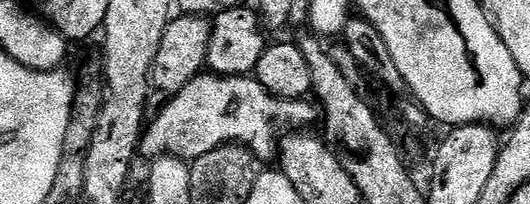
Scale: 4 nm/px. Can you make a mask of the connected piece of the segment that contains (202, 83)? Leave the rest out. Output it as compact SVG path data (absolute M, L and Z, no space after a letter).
M201 73L195 79L184 86L173 99L159 108L156 120L149 122L144 128L144 134L140 137L139 154L148 158L148 161L163 159L166 155L174 155L177 159L191 161L202 157L202 153L217 151L225 143L239 143L251 147L252 151L262 161L275 156L278 151L278 134L280 123L289 123L292 129L308 129L313 125L316 115L318 119L318 107L315 102L308 103L307 98L285 99L276 98L256 80L255 77L247 75L213 75Z

